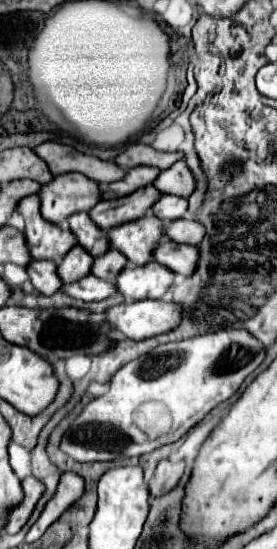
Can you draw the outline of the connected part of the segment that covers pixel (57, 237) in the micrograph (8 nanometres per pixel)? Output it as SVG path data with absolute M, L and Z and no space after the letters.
M36 195L20 199L16 213L26 221L24 237L32 259L50 259L58 263L58 259L62 259L62 251L66 251L66 247L74 247L76 239L72 231L66 231L64 227L42 219Z

